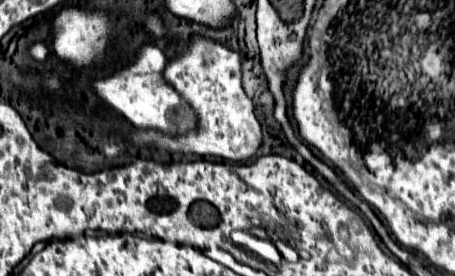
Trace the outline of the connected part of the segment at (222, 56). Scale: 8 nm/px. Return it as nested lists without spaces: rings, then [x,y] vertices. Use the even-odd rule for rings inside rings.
[[[194,35],[192,44],[178,58],[170,60],[164,78],[192,104],[198,112],[198,128],[188,136],[170,138],[154,130],[132,130],[128,138],[140,146],[154,146],[160,152],[172,150],[198,156],[220,156],[232,162],[250,160],[262,146],[262,126],[254,114],[254,104],[242,88],[242,56],[230,48],[220,46],[207,37]]]

